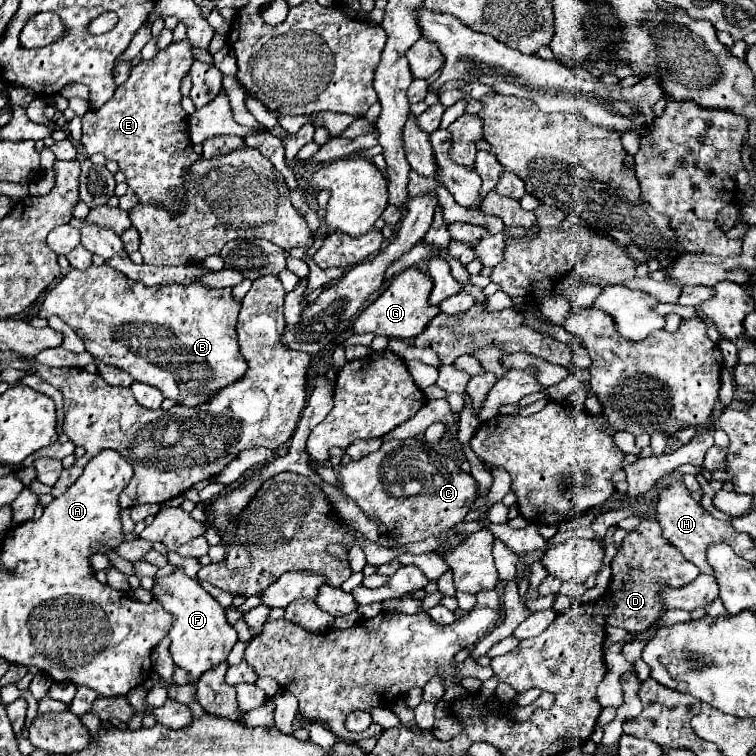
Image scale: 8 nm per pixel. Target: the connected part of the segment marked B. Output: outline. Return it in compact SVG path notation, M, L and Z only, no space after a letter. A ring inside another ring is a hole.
M92 265L86 271L70 269L58 285L54 285L40 307L40 317L56 315L70 325L84 341L86 351L106 365L124 369L136 381L158 387L178 405L198 407L224 387L246 375L246 361L240 355L236 339L236 317L240 303L232 299L232 289L206 289L192 285L154 285L146 287L120 275L110 265Z

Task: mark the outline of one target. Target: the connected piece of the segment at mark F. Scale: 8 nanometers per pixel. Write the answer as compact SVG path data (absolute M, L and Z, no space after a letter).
M176 567L170 575L154 579L152 595L176 619L168 633L172 639L170 653L174 663L188 671L190 683L196 683L204 671L216 667L220 661L226 661L232 645L238 641L238 635L234 627L228 625L224 607L200 585L198 579L188 577L182 567Z

